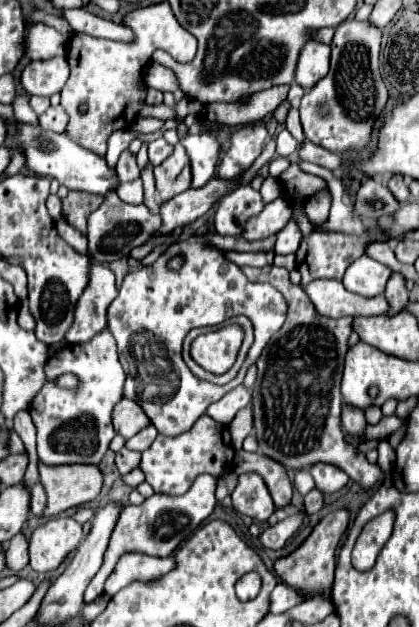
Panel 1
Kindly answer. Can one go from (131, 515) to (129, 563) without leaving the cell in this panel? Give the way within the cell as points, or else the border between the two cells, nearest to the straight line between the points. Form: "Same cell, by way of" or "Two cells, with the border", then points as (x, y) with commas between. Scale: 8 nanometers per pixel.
Two cells, with the border (104, 593), (104, 585), (107, 578), (113, 574), (118, 560), (124, 554), (140, 553), (158, 558), (172, 556)

